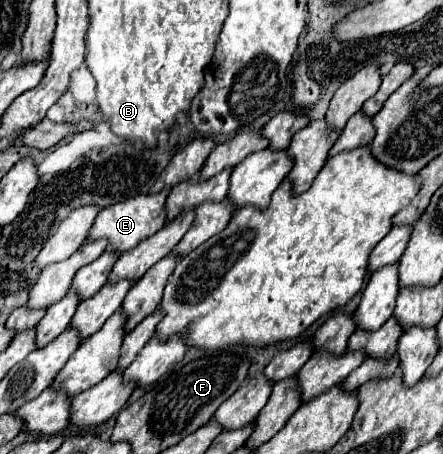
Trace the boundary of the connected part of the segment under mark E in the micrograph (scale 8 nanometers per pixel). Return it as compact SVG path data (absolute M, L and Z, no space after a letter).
M164 188L162 192L150 196L150 194L142 194L142 196L134 196L130 200L122 200L114 206L108 206L108 208L102 208L100 214L96 216L92 228L90 228L90 236L86 240L100 240L100 238L106 238L108 240L108 248L112 248L112 252L126 252L130 248L136 248L142 240L146 240L148 236L156 234L162 226L164 226L164 220L166 220L166 214L164 214L164 202L166 202L166 196L168 196L168 188Z

